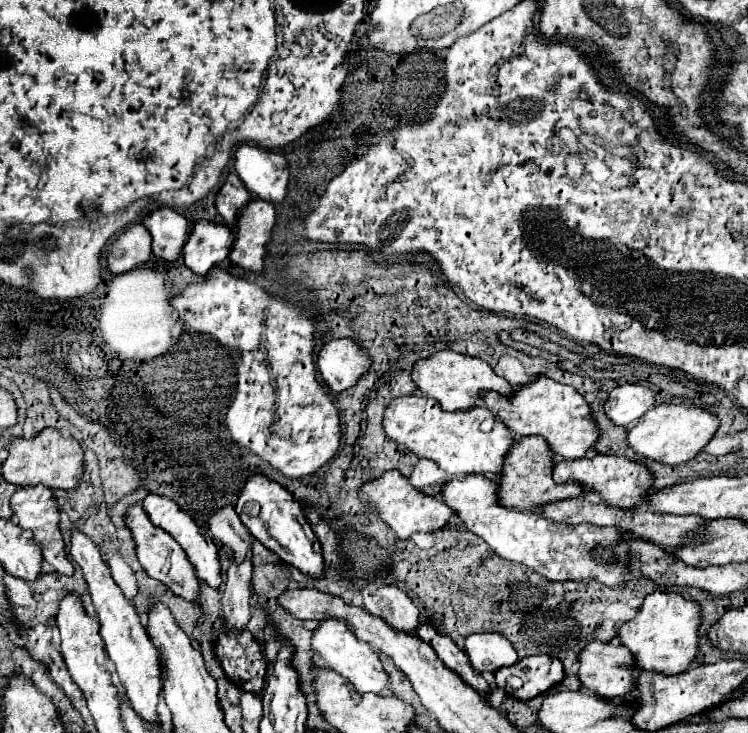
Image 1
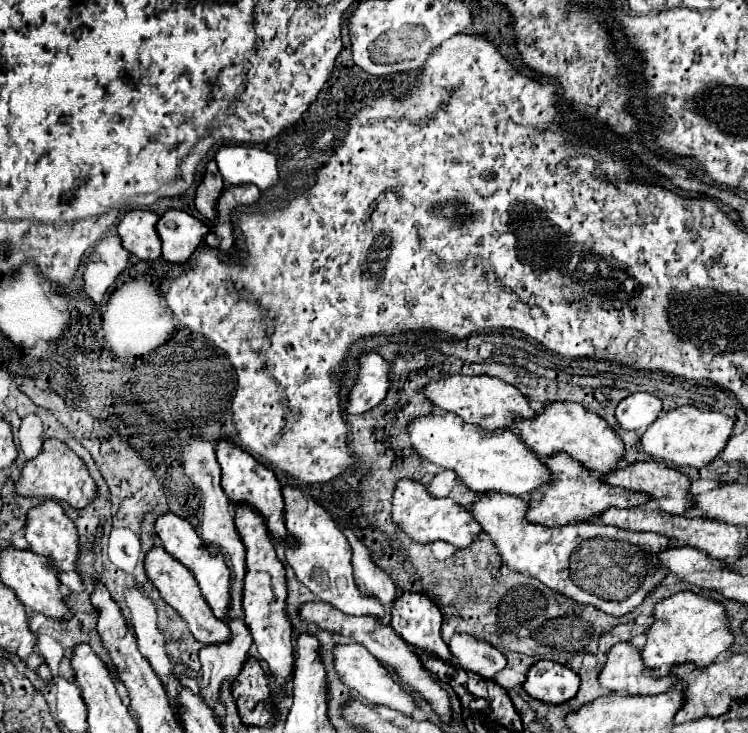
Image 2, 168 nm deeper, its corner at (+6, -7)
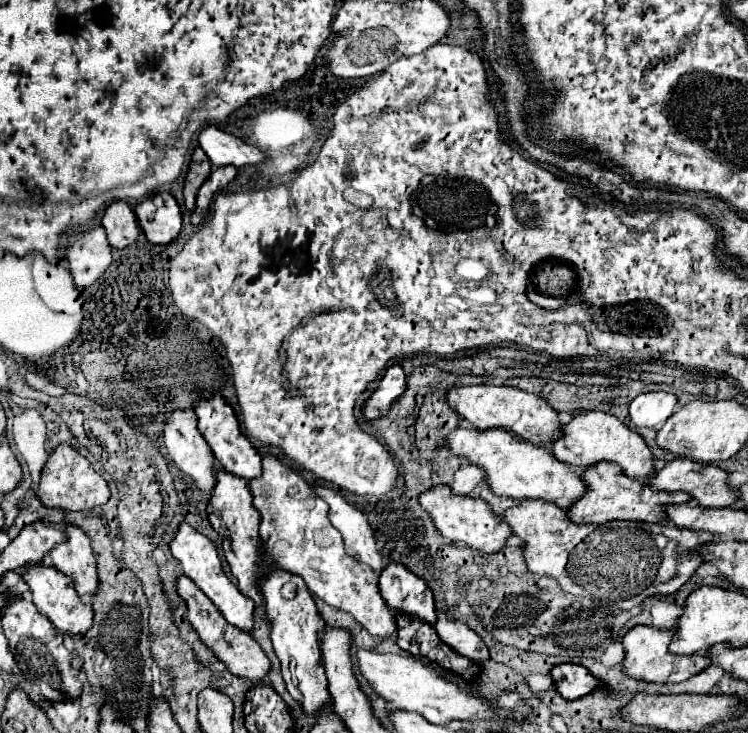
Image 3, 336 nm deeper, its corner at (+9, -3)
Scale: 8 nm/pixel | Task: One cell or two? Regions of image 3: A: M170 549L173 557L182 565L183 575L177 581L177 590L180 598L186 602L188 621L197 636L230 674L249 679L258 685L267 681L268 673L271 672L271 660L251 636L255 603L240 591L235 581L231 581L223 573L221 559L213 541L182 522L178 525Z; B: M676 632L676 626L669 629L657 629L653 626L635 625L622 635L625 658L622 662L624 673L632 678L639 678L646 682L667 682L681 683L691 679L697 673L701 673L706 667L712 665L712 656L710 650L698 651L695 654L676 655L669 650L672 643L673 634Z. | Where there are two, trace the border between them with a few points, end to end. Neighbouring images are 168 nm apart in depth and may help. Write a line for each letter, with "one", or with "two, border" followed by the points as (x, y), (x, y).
A: two, border (183, 574), (213, 603), (227, 622), (250, 634)
B: one

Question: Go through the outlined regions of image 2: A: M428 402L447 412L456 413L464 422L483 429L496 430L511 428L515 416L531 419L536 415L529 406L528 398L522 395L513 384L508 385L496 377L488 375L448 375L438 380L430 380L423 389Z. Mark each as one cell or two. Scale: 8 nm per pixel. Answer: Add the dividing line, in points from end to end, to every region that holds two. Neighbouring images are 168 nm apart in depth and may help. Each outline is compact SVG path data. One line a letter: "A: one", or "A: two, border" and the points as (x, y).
A: one

